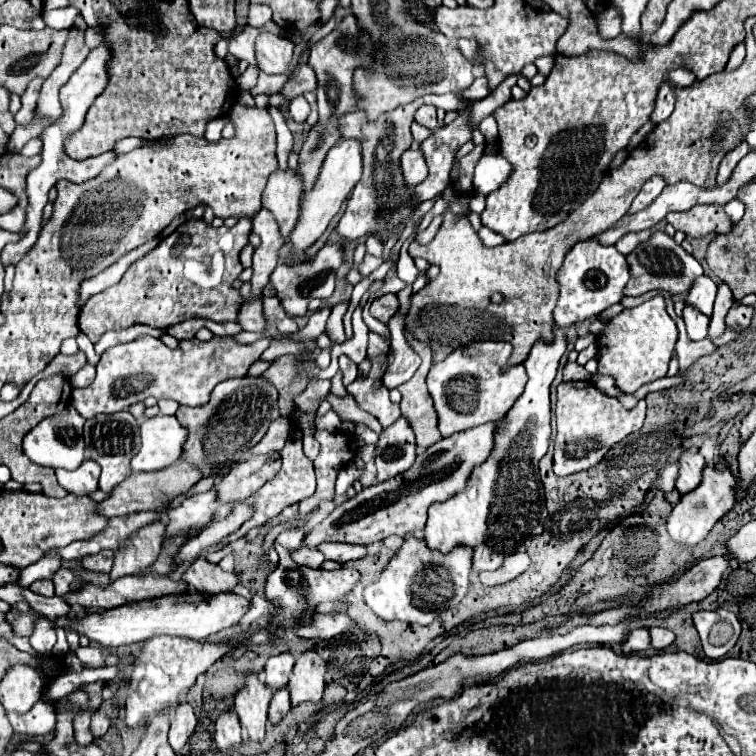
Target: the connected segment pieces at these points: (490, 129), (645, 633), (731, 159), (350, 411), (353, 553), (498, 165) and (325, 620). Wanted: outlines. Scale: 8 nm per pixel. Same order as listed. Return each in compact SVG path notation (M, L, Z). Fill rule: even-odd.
M489 115L482 119L477 127L485 136L486 143L493 143L498 136L498 126L493 115Z
M634 629L622 643L622 651L628 653L644 653L650 649L650 631L648 629Z
M742 141L742 145L738 145L738 149L732 149L730 153L726 153L726 157L722 159L720 169L718 169L718 177L716 177L716 183L718 183L718 185L724 185L726 179L730 179L734 167L738 165L738 161L740 161L746 153L748 153L746 141Z
M328 393L322 401L328 401L342 421L350 421L350 423L354 423L354 425L364 423L364 425L368 425L374 433L380 435L382 425L380 425L370 413L362 411L362 409L356 405L356 401L354 401L354 397L352 397L350 393L346 393L344 397L338 397L338 395Z
M330 543L330 545L318 545L318 551L322 551L326 559L334 559L338 563L366 557L364 545L334 545L334 543Z
M484 153L474 167L474 189L476 193L490 193L498 189L506 177L510 175L512 167L504 157Z
M343 613L335 614L318 614L314 615L314 625L306 625L306 627L298 627L296 633L301 638L329 640L336 633L346 633L350 627L358 627L356 621L350 621Z

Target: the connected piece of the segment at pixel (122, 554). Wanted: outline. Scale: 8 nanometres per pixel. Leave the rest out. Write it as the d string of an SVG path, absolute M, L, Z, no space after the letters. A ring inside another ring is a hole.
M156 521L154 525L146 525L138 537L126 541L126 549L116 551L114 565L110 571L110 581L116 581L126 575L144 575L148 567L154 565L158 555L162 553L162 545L166 539L166 523Z

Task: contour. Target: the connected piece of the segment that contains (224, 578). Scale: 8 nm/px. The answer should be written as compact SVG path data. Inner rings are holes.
M196 561L186 573L186 583L192 585L200 595L218 595L218 593L234 593L240 585L236 573L222 571L218 565L208 561Z

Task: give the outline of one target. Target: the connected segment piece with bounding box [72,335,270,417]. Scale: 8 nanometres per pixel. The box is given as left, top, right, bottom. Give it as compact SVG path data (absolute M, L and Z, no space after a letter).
M140 335L130 343L110 347L96 365L94 383L84 389L76 389L72 393L72 401L82 417L94 417L96 413L116 413L138 401L144 401L148 395L154 395L156 399L174 399L180 405L190 407L204 405L220 381L244 377L248 367L258 361L260 353L268 349L268 345L270 341L266 337L252 345L236 345L228 337L214 337L210 341L180 341L178 349L168 349L160 339Z

